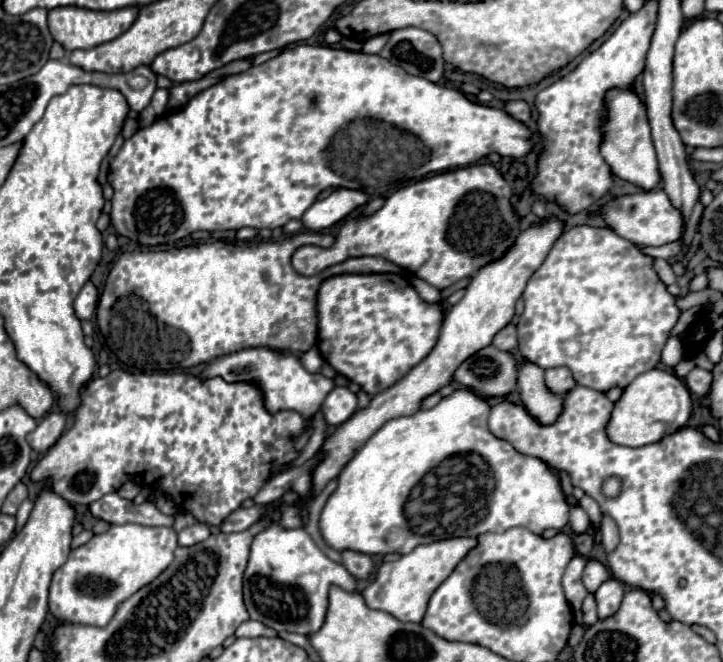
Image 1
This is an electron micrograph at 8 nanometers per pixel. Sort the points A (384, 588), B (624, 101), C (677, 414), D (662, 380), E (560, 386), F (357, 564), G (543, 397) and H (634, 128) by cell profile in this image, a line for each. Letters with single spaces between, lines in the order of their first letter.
A
B H
C D
E
F
G

